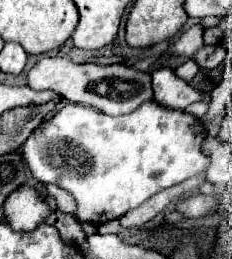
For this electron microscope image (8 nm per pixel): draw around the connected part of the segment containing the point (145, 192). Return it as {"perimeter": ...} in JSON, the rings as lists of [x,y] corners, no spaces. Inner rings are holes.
{"perimeter":[[[142,102],[134,112],[108,116],[92,106],[66,104],[52,120],[42,122],[22,144],[22,156],[32,176],[42,184],[56,184],[70,192],[76,200],[74,218],[94,226],[122,218],[126,212],[142,206],[156,192],[184,182],[186,178],[204,174],[212,160],[202,152],[206,128],[188,112],[168,110],[156,102]]]}

